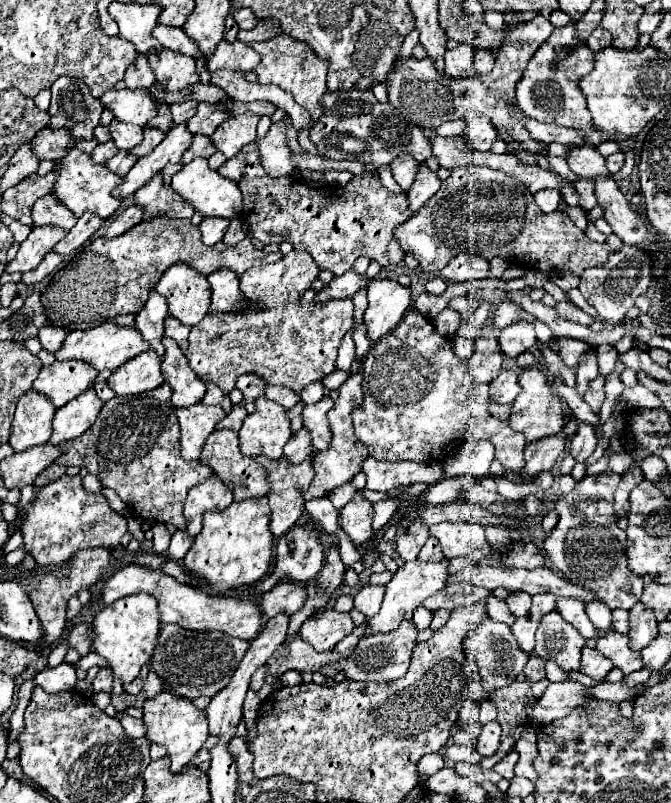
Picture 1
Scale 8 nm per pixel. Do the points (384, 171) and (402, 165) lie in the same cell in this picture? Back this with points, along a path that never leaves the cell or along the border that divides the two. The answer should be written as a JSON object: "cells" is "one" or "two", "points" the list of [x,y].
{"cells":"two","points":[[390,165],[391,172],[393,172],[393,178],[395,178],[395,182],[397,182],[397,184],[399,184],[399,186],[401,187],[403,193]]}

